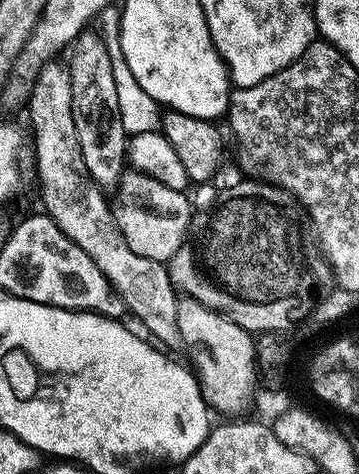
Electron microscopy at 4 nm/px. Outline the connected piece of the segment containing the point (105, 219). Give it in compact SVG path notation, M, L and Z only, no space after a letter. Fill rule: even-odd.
M52 59L40 67L38 73L35 74L35 80L31 87L31 96L26 98L25 105L31 112L31 129L33 134L33 169L39 172L39 187L43 191L43 205L46 216L52 217L57 223L57 227L61 227L61 231L65 235L69 235L69 239L73 239L73 243L77 243L77 247L81 247L81 251L85 251L85 255L89 255L89 259L93 259L93 263L97 263L97 267L101 267L101 271L105 275L105 279L109 279L109 283L115 288L115 293L123 300L126 312L132 313L141 324L147 328L146 332L150 335L157 336L165 343L168 351L182 350L183 340L181 339L181 331L177 331L177 303L179 297L175 284L171 281L171 270L164 262L154 261L153 259L145 259L145 255L137 255L137 251L133 251L129 247L129 243L125 243L125 235L121 235L121 231L115 222L115 210L112 202L109 200L108 194L100 189L97 182L89 175L89 167L85 167L85 159L81 155L81 143L77 143L77 127L73 124L73 87L71 86L71 70L66 64L58 65L58 60Z

